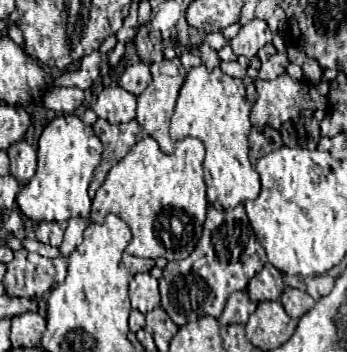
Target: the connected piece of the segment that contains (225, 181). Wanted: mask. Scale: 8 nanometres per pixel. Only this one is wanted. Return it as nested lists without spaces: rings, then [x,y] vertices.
[[[200,64],[196,68],[188,70],[186,80],[184,80],[178,100],[176,100],[174,116],[170,120],[170,136],[174,140],[194,136],[204,142],[204,146],[206,146],[204,180],[206,180],[206,188],[208,188],[208,202],[220,210],[238,206],[240,202],[246,202],[246,200],[254,200],[260,194],[260,178],[248,160],[248,140],[246,138],[250,132],[250,120],[248,120],[250,110],[252,110],[252,104],[246,98],[244,82],[240,78],[232,78],[232,76],[224,74],[218,66],[214,70],[208,70],[204,64]]]

